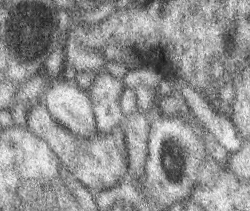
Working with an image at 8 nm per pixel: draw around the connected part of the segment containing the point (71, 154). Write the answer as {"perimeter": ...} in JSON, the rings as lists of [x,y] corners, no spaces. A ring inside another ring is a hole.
{"perimeter":[[[42,101],[31,102],[26,107],[25,119],[28,131],[32,131],[38,139],[45,141],[58,159],[58,164],[68,169],[68,172],[90,192],[96,194],[108,188],[115,188],[119,179],[127,174],[128,159],[120,128],[115,127],[106,135],[96,134],[92,139],[82,142],[52,119]]]}

